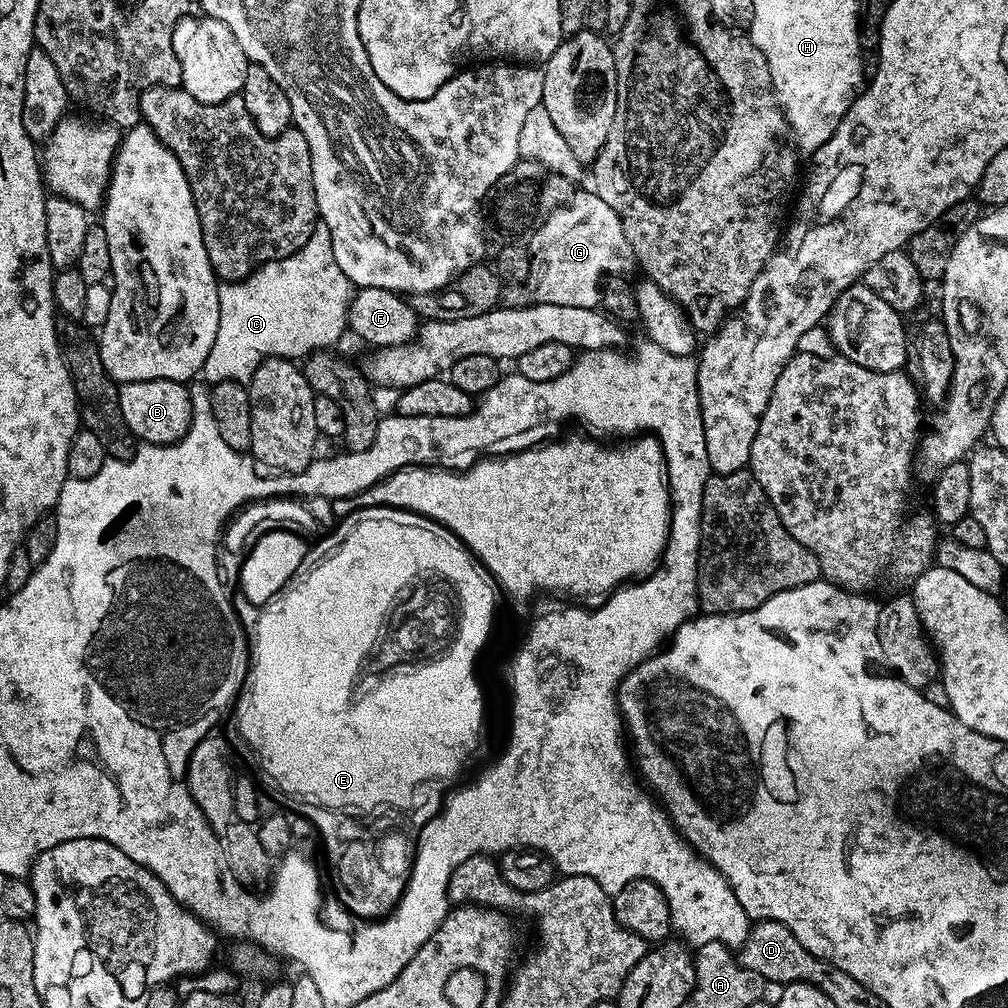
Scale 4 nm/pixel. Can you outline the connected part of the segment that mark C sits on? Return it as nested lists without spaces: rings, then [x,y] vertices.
[[[317,223],[306,246],[281,260],[271,260],[244,280],[219,285],[220,317],[214,346],[202,369],[203,383],[251,381],[262,361],[270,356],[304,358],[309,352],[328,350],[348,328],[348,305],[354,285],[334,262],[330,230]]]

